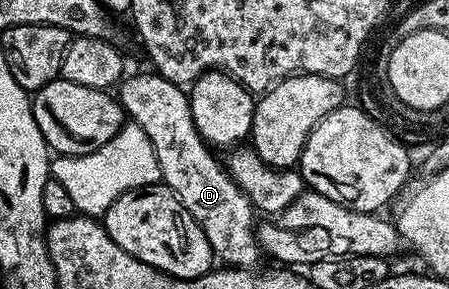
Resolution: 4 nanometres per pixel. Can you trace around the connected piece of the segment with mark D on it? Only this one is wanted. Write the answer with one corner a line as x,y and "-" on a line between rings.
153,71
131,75
119,82
116,96
123,112
141,127
152,143
161,169
161,182
177,195
181,205
196,219
219,262
231,268
253,268
260,258
254,221
256,210
196,131
189,94

